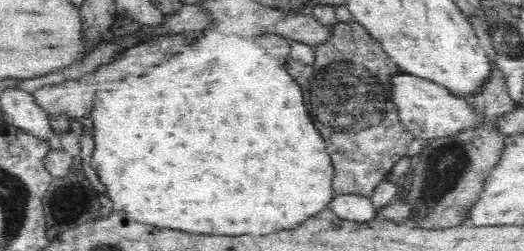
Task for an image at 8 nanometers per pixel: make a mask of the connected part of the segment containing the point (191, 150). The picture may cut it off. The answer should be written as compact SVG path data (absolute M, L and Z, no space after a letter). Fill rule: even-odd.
M211 29L204 31L203 37L208 37L208 41L202 41L196 53L184 53L184 57L176 57L172 65L164 65L164 69L156 69L152 77L144 77L144 81L128 81L128 85L124 85L124 89L116 93L108 93L108 95L100 93L92 117L94 135L96 135L96 151L93 151L94 155L91 159L92 169L108 187L114 199L114 209L116 211L124 209L138 223L148 223L160 229L170 227L170 229L190 231L198 235L270 235L286 229L292 231L300 227L304 221L329 209L337 197L334 191L336 166L322 133L312 123L307 99L302 92L302 84L296 82L294 76L284 69L279 58L270 57L256 39L231 34L226 36Z

